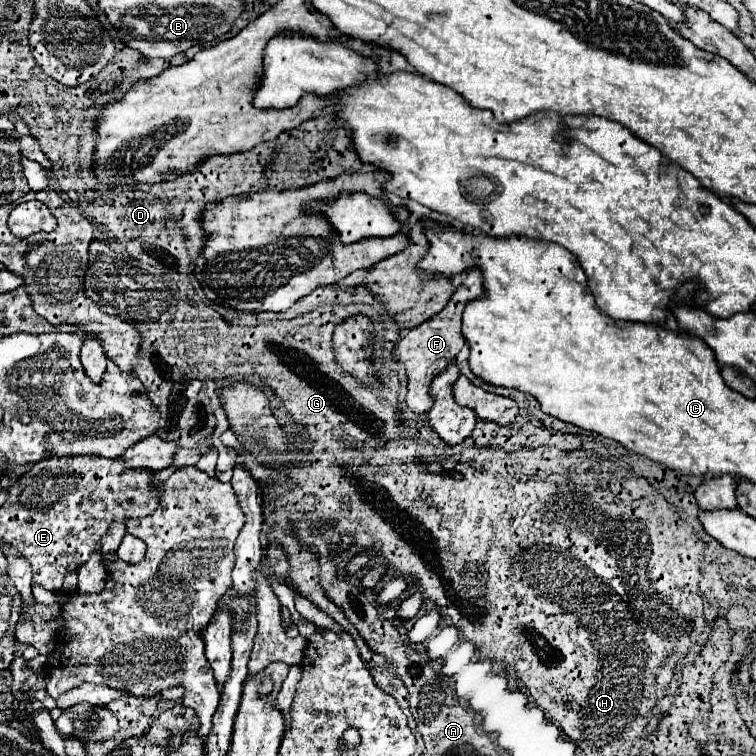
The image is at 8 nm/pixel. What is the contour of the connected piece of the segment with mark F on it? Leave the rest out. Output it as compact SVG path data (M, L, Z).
M471 269L471 273L467 273L467 277L461 281L461 285L457 287L457 291L453 293L453 299L449 299L449 303L443 307L441 313L437 313L435 317L431 317L427 323L407 331L405 337L401 337L393 349L393 359L397 359L399 363L403 363L405 371L407 371L407 397L405 403L413 413L429 413L433 399L429 395L429 387L431 381L443 373L443 369L447 369L447 365L457 357L457 353L463 349L465 339L461 335L461 313L465 309L465 305L471 299L477 299L483 295L483 277L479 269Z

